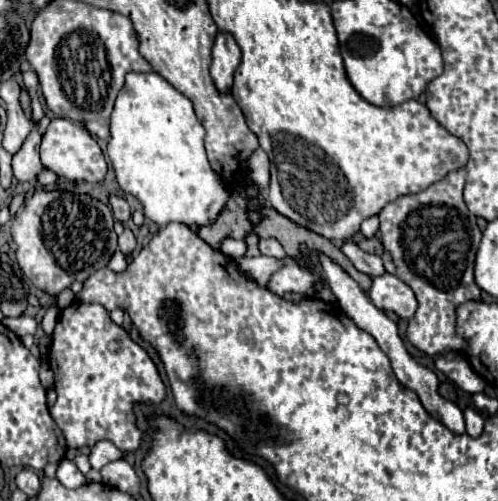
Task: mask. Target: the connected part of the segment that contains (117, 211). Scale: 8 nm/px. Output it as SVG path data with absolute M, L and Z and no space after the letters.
M110 196L110 206L114 210L114 218L120 220L120 222L126 222L130 220L130 206L124 198L116 198L116 196Z

